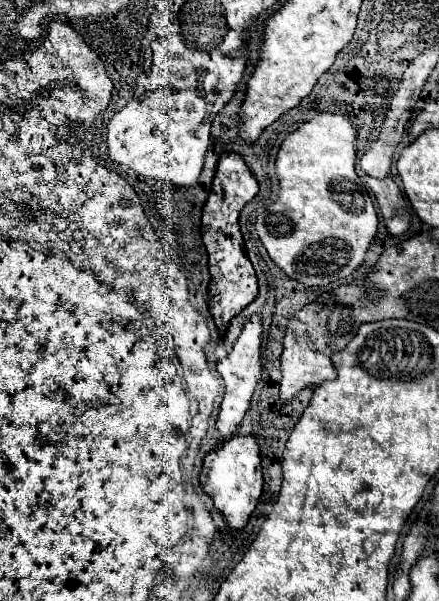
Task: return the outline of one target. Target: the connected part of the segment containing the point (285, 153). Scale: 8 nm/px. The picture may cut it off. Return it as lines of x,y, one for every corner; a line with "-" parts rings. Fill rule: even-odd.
319,113
311,121
303,123
297,131
293,131
283,141
275,159
279,196
268,207
269,215
257,215
255,221
255,233
265,245
273,263
291,279
307,287
319,287
349,277
363,263
365,251
377,233
379,221
375,207
355,173
355,137
357,131
349,117
337,113

